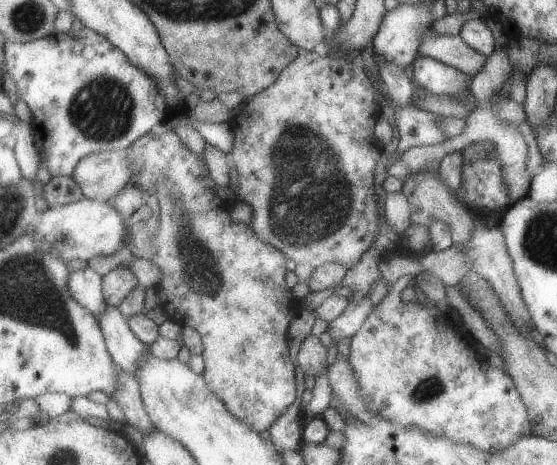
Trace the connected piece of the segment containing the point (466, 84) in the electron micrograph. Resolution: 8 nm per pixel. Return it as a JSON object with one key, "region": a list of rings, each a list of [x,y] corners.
{"region":[[[419,56],[414,71],[417,86],[425,86],[436,95],[465,97],[471,91],[469,77],[464,71],[437,58]]]}

